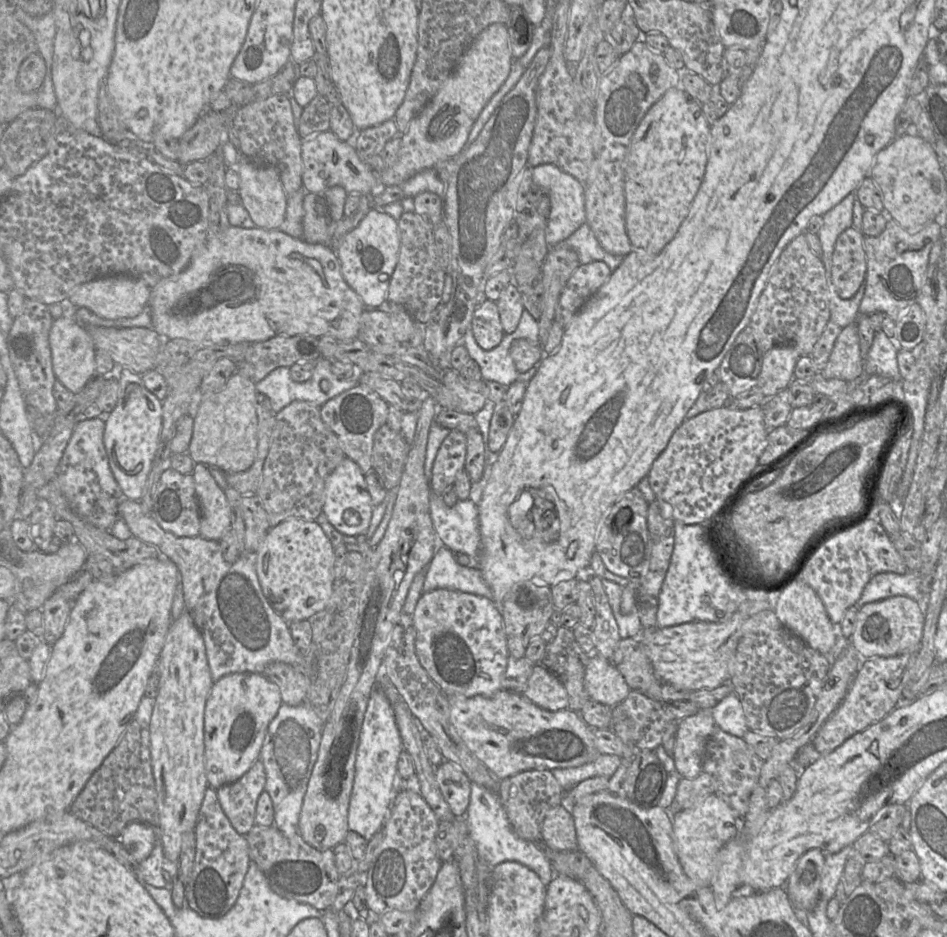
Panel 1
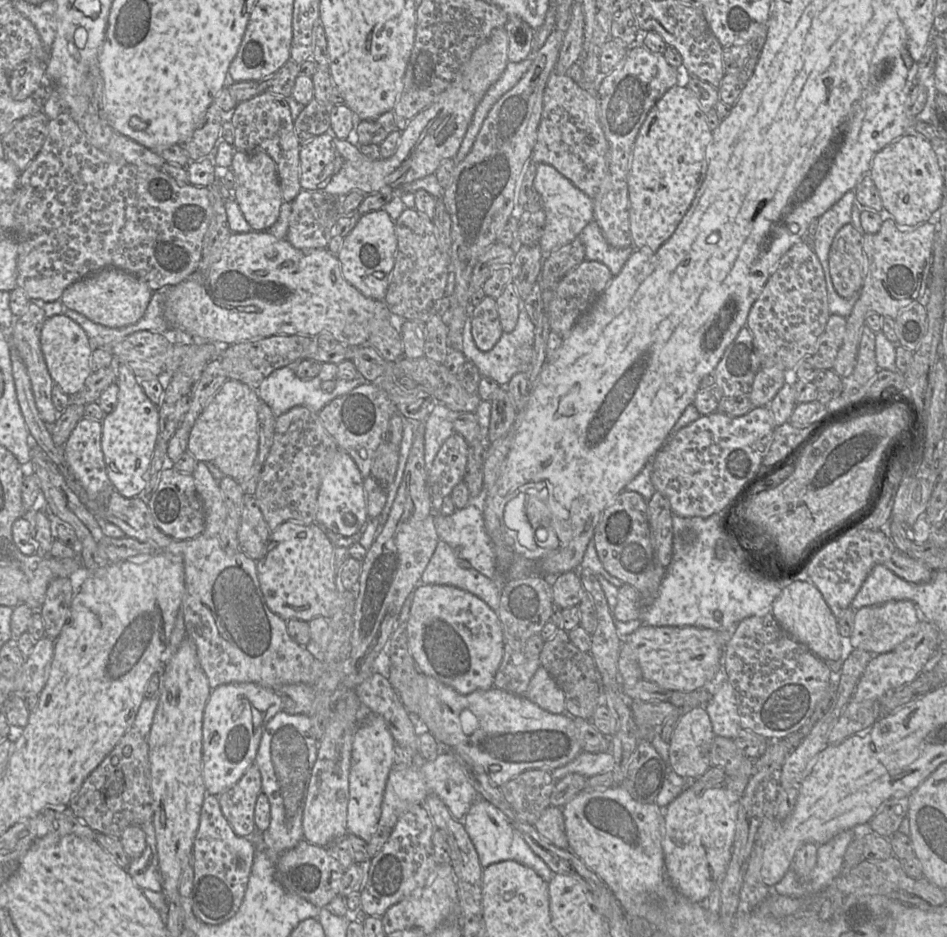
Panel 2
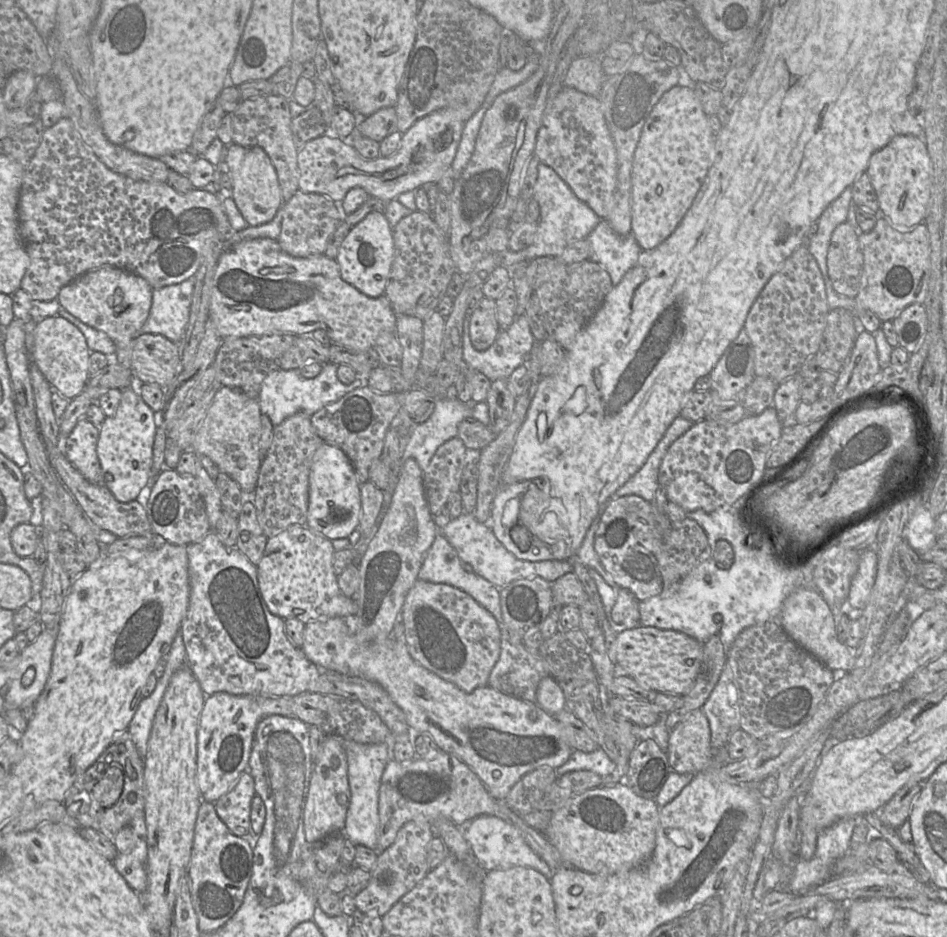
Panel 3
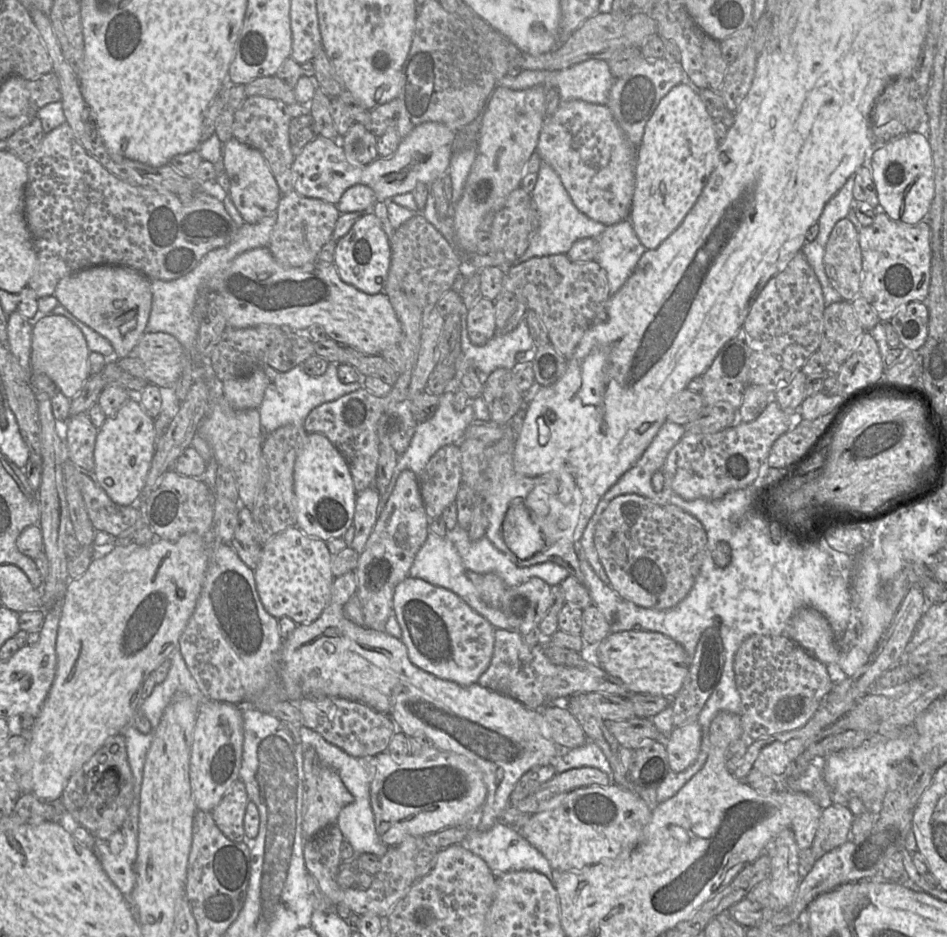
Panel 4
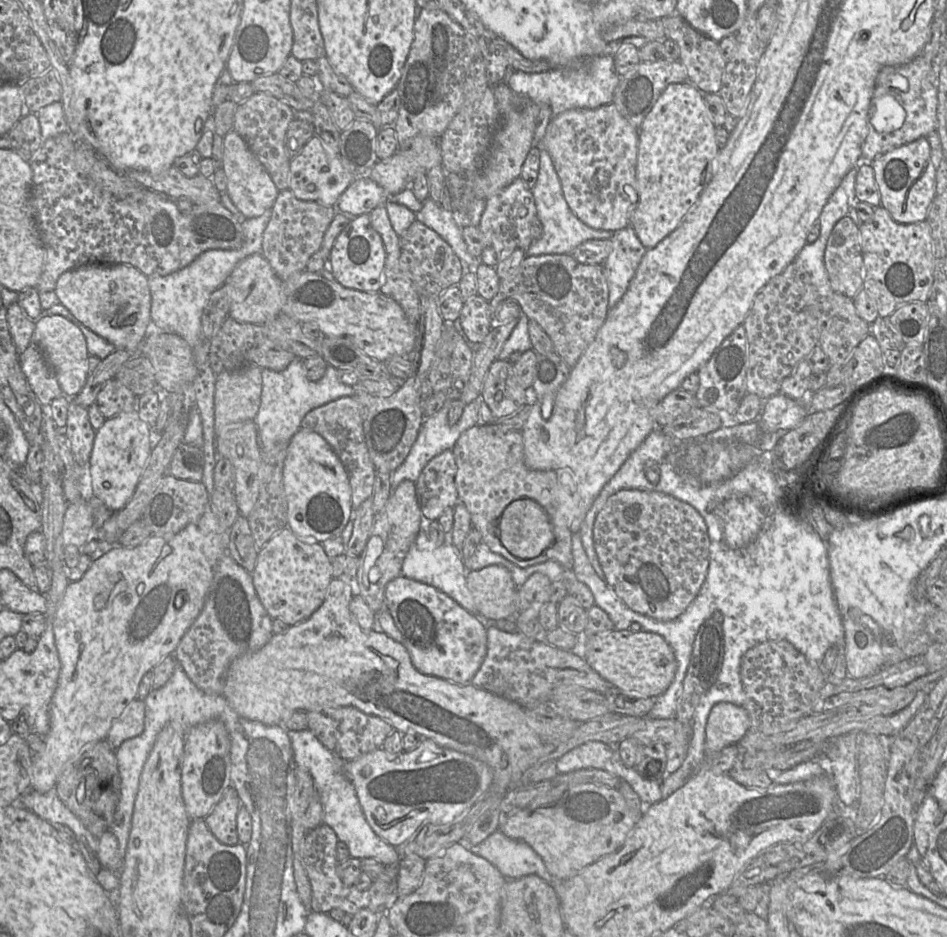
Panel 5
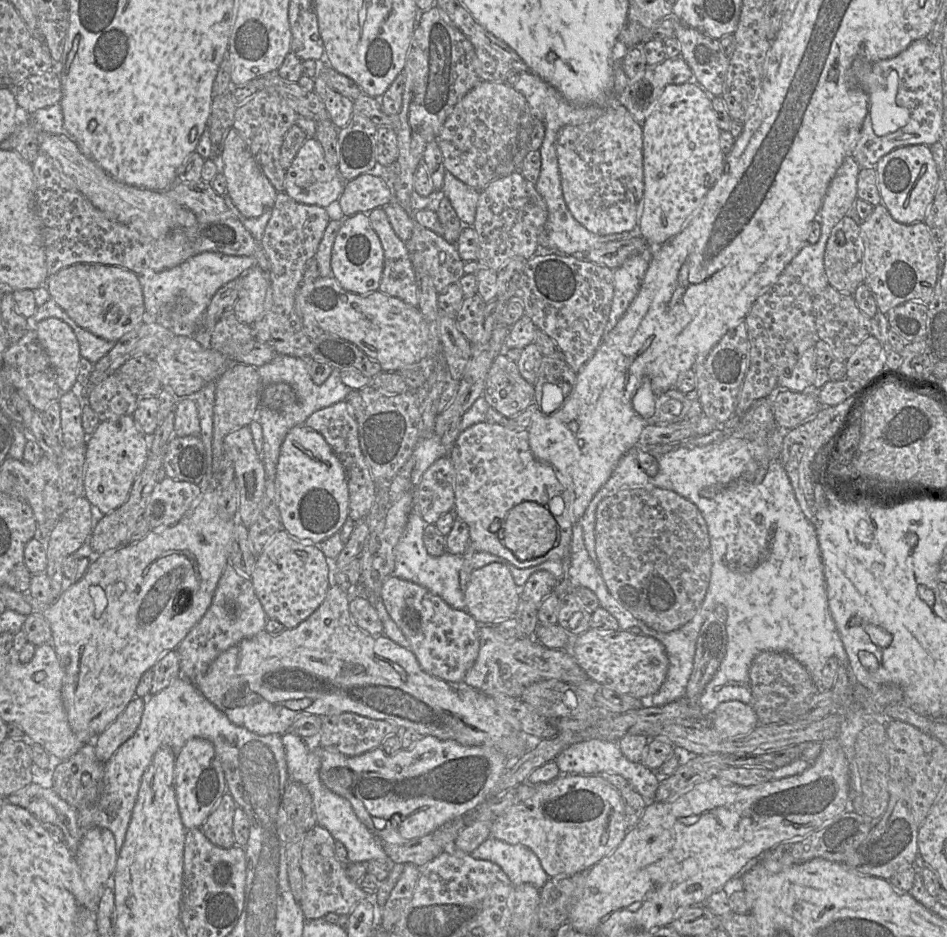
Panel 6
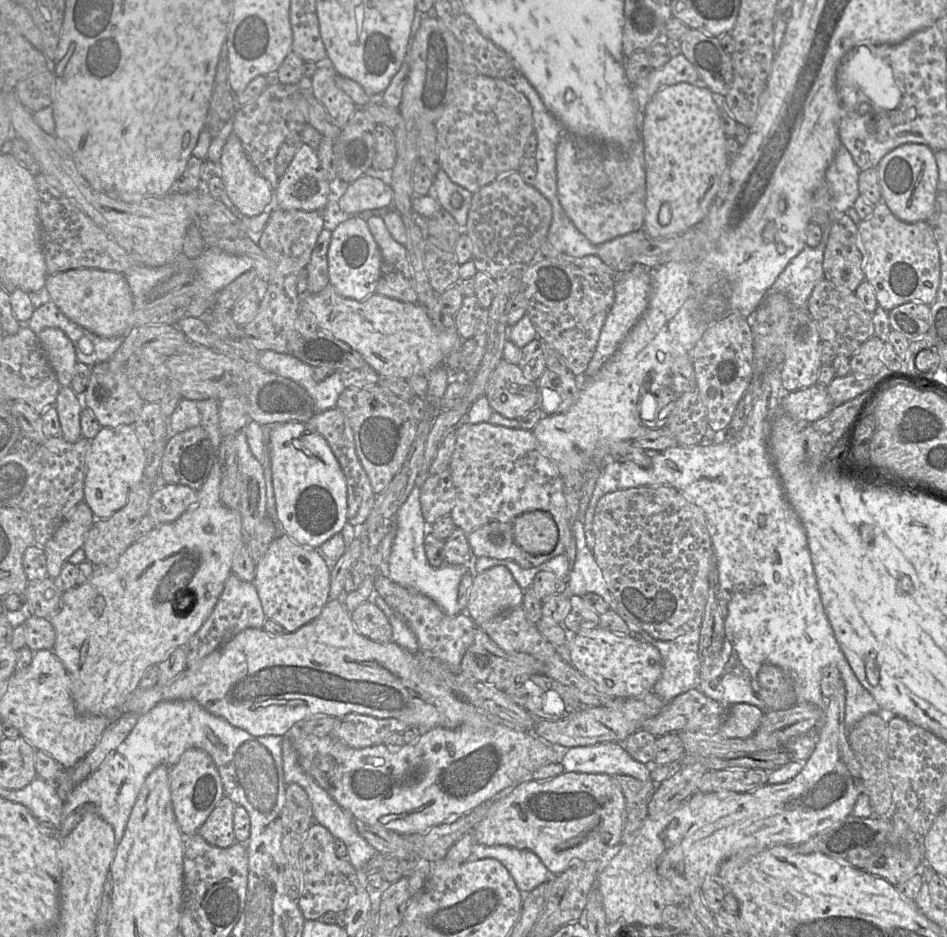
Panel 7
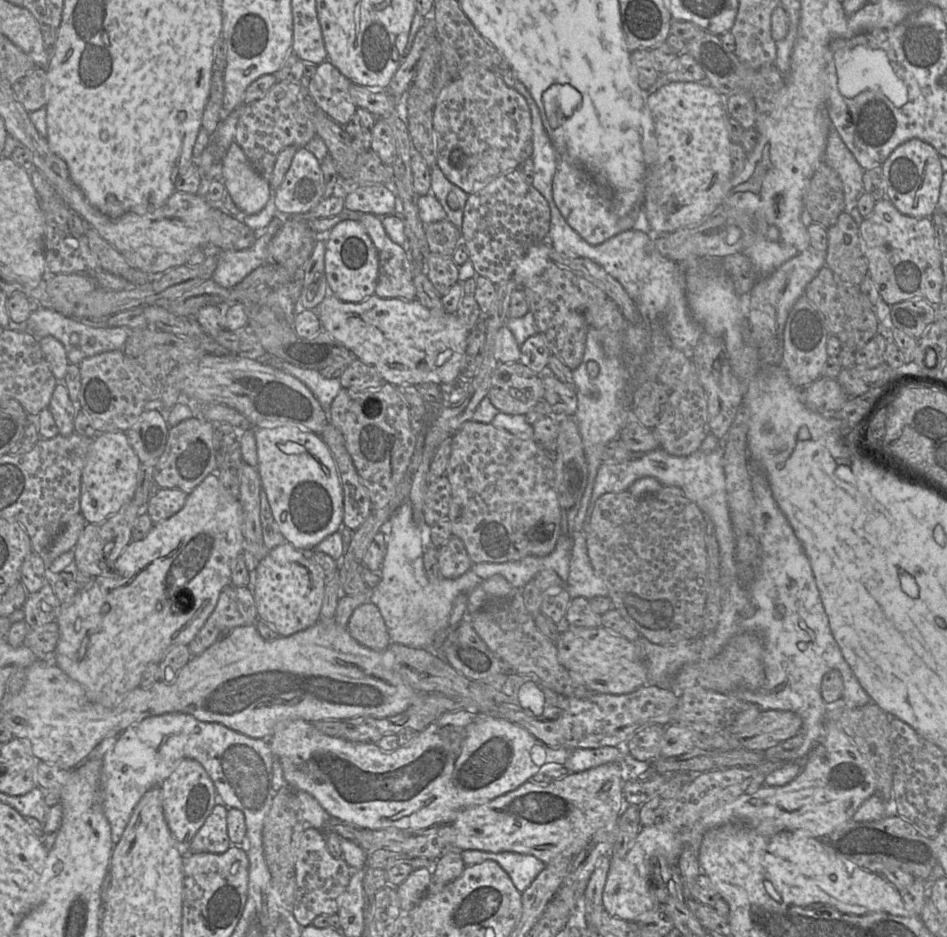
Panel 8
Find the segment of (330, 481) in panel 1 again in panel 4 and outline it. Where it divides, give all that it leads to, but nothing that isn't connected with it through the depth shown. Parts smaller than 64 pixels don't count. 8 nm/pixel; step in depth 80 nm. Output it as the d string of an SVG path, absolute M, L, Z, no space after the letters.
M309 433L294 466L296 527L307 536L328 541L342 538L353 524L357 493L349 466L340 451L327 437Z

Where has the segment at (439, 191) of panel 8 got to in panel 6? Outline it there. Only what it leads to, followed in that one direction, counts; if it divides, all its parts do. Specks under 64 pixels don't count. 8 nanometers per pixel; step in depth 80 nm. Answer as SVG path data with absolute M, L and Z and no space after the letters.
M446 170L442 192L449 199L463 225L473 225L480 191L463 183Z

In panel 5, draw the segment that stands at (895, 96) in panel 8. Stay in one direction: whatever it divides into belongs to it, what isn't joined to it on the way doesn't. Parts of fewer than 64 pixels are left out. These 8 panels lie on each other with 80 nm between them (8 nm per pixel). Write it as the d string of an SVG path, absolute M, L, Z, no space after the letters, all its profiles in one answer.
M885 94L872 100L870 123L879 133L892 132L903 124L905 110L892 95Z

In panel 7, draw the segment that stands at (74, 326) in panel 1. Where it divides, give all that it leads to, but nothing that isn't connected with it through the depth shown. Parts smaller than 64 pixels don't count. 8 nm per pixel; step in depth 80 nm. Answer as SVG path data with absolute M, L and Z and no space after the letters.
M45 328L38 338L60 386L70 387L78 362L73 343L59 328Z

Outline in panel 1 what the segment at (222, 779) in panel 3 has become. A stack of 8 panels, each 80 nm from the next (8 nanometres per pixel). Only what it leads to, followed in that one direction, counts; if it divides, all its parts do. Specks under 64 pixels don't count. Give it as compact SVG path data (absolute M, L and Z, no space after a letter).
M231 673L212 685L204 710L204 756L208 786L214 789L241 778L259 758L270 722L282 698L264 674Z

